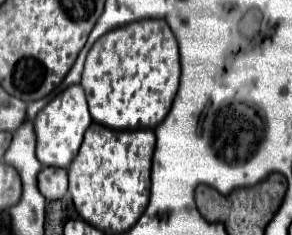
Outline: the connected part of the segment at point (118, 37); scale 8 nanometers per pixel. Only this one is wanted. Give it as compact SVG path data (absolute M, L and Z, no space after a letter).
M144 19L112 29L92 45L86 57L80 85L86 91L90 115L96 123L110 129L154 129L164 121L164 117L172 107L174 95L178 91L178 79L180 79L180 61L174 33L162 19Z

